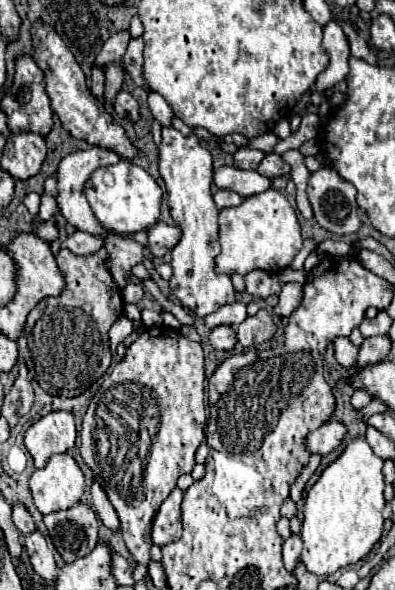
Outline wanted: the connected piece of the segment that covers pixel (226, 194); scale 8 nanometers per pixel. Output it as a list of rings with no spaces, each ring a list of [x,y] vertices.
[[[218,190],[214,194],[214,202],[218,208],[226,208],[226,206],[238,206],[244,200],[244,196],[238,196],[236,192],[230,190]]]

